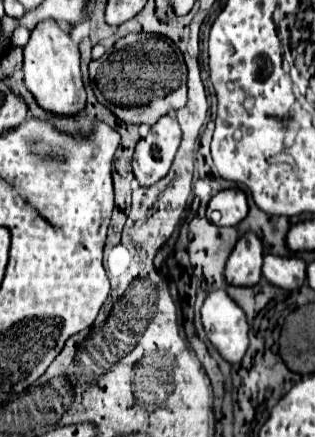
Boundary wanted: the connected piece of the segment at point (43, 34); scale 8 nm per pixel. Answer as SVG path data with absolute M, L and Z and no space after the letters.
M53 19L37 23L35 29L31 31L31 37L23 47L23 75L25 87L33 93L37 105L49 111L51 115L71 117L85 109L87 95L79 69L77 43L73 43L69 33L61 31Z

